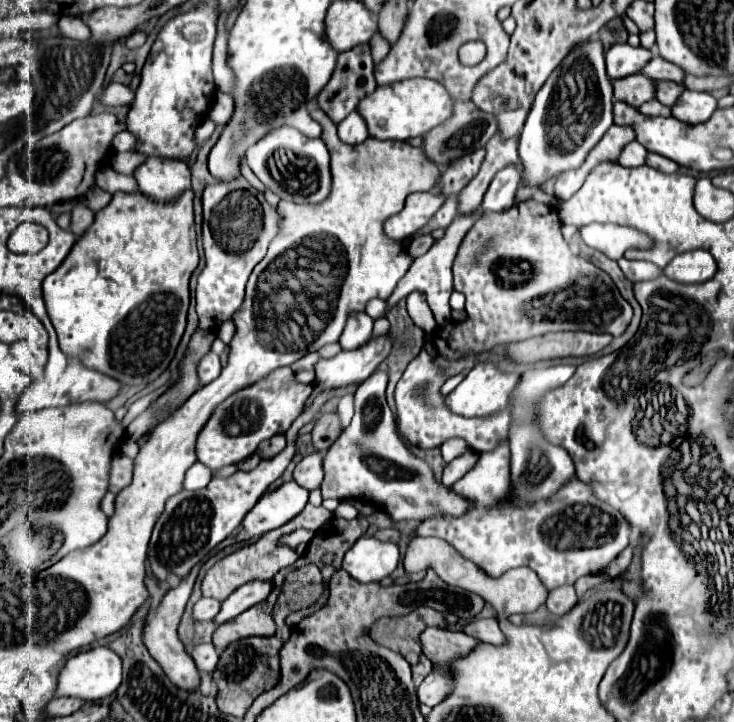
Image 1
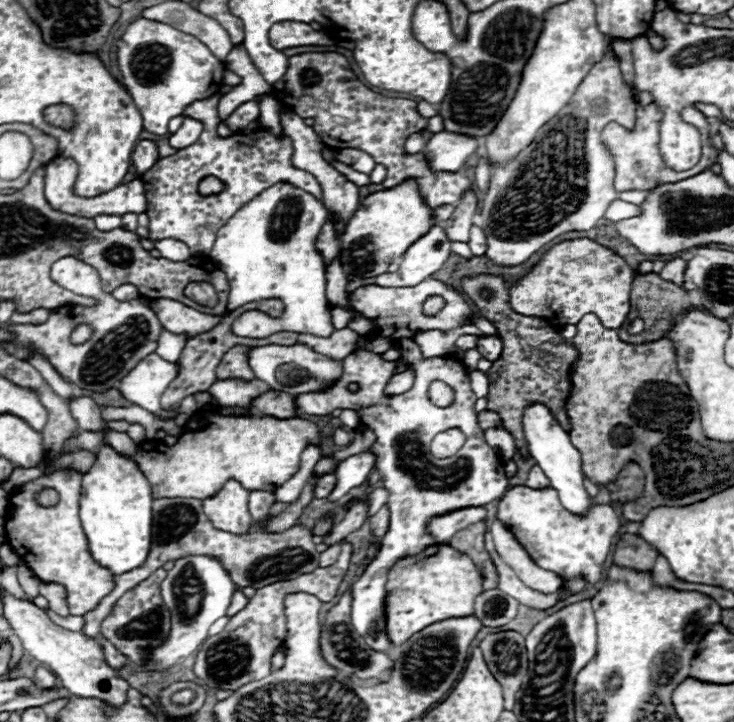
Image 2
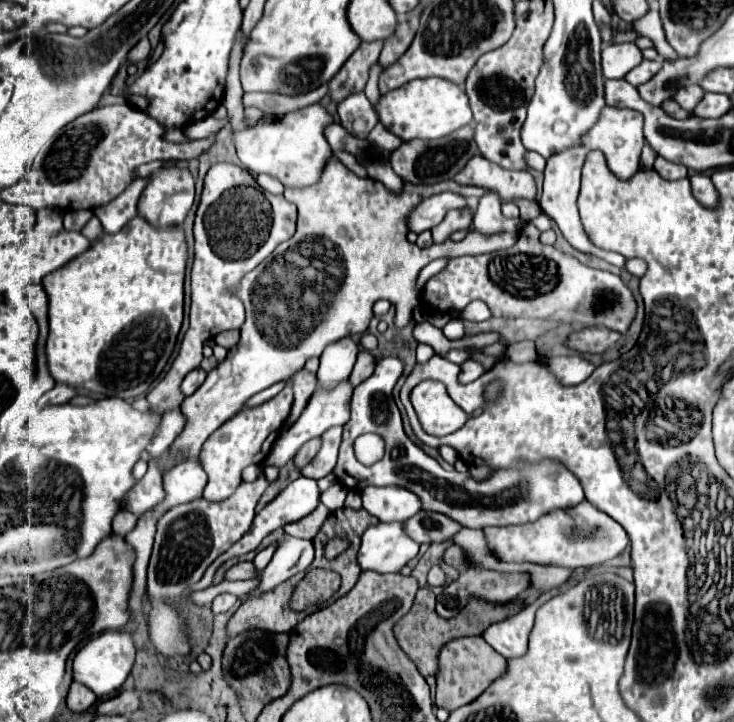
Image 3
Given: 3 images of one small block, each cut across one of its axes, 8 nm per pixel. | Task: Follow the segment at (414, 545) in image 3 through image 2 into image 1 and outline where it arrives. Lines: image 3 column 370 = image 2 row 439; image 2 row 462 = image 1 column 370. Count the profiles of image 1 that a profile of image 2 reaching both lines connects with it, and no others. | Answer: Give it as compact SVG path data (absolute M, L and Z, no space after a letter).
M362 536L346 552L342 568L358 582L380 582L390 576L400 562L400 550L394 542L380 542L372 536Z

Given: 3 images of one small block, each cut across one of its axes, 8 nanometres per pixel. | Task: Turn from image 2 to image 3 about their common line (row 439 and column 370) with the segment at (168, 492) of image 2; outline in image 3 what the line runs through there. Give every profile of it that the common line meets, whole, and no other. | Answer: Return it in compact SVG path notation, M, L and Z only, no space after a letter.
M330 156L330 160L326 162L326 166L324 166L324 170L322 170L322 178L318 180L318 184L312 184L312 188L286 188L286 190L284 190L286 200L290 200L290 202L294 202L294 204L298 206L296 234L294 234L294 238L290 238L288 242L282 242L282 244L270 254L270 258L266 258L256 270L248 272L248 274L240 280L240 284L236 286L236 296L242 300L242 304L244 304L244 308L246 308L246 322L244 322L244 326L242 326L242 342L238 342L238 346L232 348L232 350L228 352L226 362L218 364L218 366L206 376L204 384L202 384L192 396L184 398L184 402L182 402L182 412L184 412L184 416L186 416L186 428L184 428L182 434L174 440L172 448L182 448L182 450L186 452L188 460L190 460L190 458L198 458L198 452L200 452L204 440L206 440L218 426L222 426L226 420L230 420L234 414L238 414L238 412L242 410L244 402L246 402L250 396L254 396L256 392L262 392L262 390L270 388L270 386L276 384L276 382L292 382L294 372L302 370L308 358L314 358L314 356L318 358L318 356L322 354L322 350L324 350L328 344L334 344L334 342L338 342L338 340L342 340L342 338L346 338L346 336L362 334L362 332L368 328L368 324L370 324L372 306L374 306L375 302L380 300L380 298L386 298L386 300L390 300L390 302L396 306L396 315L394 318L395 326L398 329L408 326L410 316L412 316L412 308L414 308L414 306L418 304L418 300L420 300L420 298L418 298L418 292L416 292L416 288L414 288L414 286L416 286L416 276L418 276L418 272L420 272L428 262L432 262L432 260L436 260L436 258L456 258L456 256L462 256L462 254L484 254L484 252L494 252L494 244L476 244L476 240L460 240L459 242L454 242L449 239L442 244L432 244L428 248L418 248L418 246L414 246L414 244L410 244L410 242L406 240L406 234L408 234L408 216L414 212L414 208L416 208L424 198L434 196L434 194L440 194L440 192L444 192L444 190L458 192L458 194L462 194L462 196L466 196L466 198L480 198L482 194L488 192L488 190L476 188L476 186L460 186L460 184L454 184L454 182L442 182L442 184L434 184L434 186L412 186L412 184L404 184L402 194L400 194L400 196L392 196L392 194L384 188L382 182L376 182L376 180L370 180L370 178L358 178L358 176L356 176L354 172L350 172L336 156Z

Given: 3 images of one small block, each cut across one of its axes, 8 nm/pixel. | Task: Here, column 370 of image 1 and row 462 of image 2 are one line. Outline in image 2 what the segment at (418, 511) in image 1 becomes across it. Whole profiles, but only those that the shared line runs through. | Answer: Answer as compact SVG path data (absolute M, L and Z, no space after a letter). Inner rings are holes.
M404 338L396 344L400 350L400 362L414 370L414 386L404 394L384 394L386 384L394 376L398 360L382 360L380 354L358 350L342 360L342 376L326 390L308 392L296 396L298 414L326 416L326 410L350 408L356 410L360 422L376 434L376 442L368 448L376 456L376 470L382 476L384 488L388 490L390 508L390 528L382 540L382 550L368 566L364 576L352 584L352 626L364 638L364 642L378 652L388 650L392 644L384 632L384 610L382 600L386 594L388 570L402 558L434 546L432 536L426 532L426 522L432 516L452 512L466 506L484 506L498 500L508 490L508 476L504 472L502 460L486 444L484 432L476 422L476 394L470 388L470 376L462 360L444 358L424 358L418 344L412 338ZM442 380L454 388L454 404L448 408L434 406L426 392L430 382ZM356 382L360 390L356 394L348 392L348 384ZM458 428L464 432L466 442L452 458L436 458L430 452L430 442L438 432Z

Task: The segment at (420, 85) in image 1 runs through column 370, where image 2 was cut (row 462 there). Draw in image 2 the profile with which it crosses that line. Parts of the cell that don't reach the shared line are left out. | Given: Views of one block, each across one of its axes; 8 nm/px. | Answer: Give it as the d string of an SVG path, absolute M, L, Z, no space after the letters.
M102 444L92 468L82 478L80 520L94 560L112 574L138 568L146 560L152 534L152 500L152 490L138 464L118 454L110 444Z

